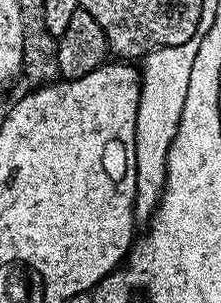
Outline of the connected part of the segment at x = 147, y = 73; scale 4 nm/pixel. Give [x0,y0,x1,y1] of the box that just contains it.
[134,37,199,223]

